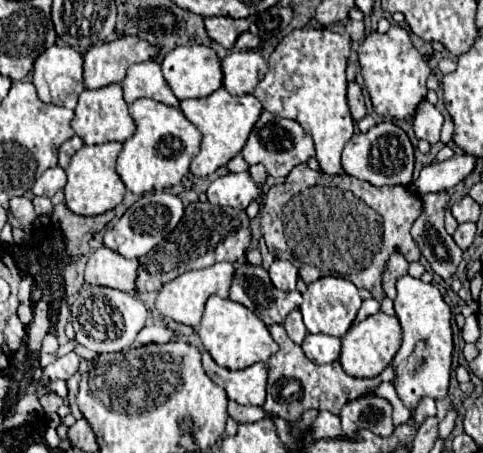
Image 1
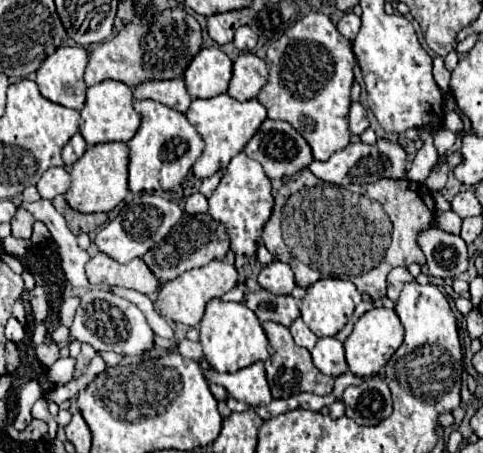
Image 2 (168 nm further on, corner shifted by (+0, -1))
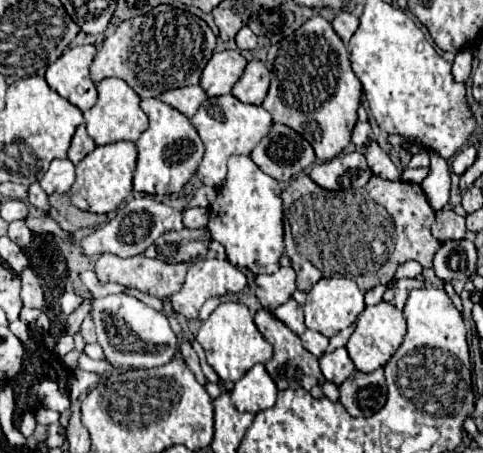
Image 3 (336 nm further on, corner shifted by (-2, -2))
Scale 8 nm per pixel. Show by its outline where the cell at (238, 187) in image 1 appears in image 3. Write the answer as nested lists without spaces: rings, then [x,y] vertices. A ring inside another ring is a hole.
[[[249,156],[229,158],[229,174],[219,188],[217,200],[209,210],[209,224],[213,240],[221,242],[227,258],[235,266],[245,266],[253,274],[271,274],[279,270],[279,256],[283,254],[281,238],[283,206],[279,184],[261,172]]]

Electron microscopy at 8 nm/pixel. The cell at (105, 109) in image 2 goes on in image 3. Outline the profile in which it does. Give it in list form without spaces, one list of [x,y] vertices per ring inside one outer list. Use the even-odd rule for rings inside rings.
[[[119,78],[101,80],[97,84],[97,94],[99,94],[97,104],[85,112],[87,132],[95,140],[97,146],[105,146],[105,144],[121,142],[121,140],[135,142],[147,130],[147,114],[139,106],[141,98],[123,80],[119,80]]]

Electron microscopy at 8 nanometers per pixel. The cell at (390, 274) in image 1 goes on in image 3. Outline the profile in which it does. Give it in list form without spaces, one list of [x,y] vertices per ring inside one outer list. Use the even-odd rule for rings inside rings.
[[[413,278],[413,280],[395,280],[393,284],[389,284],[389,288],[391,288],[393,294],[395,294],[395,308],[397,308],[397,310],[403,310],[409,290],[413,290],[413,288],[423,288],[423,282],[417,280],[417,278]]]

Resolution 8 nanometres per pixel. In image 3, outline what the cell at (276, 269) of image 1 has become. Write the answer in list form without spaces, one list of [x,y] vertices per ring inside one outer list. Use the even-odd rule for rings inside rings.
[[[281,266],[273,274],[259,274],[255,278],[257,300],[263,308],[271,310],[273,306],[285,304],[295,292],[295,270],[291,266]]]

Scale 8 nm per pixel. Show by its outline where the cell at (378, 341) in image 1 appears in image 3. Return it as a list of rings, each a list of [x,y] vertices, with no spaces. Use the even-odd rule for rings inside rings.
[[[379,302],[377,306],[367,306],[357,316],[357,328],[351,334],[345,348],[347,348],[349,358],[353,360],[353,364],[359,372],[373,372],[373,370],[387,364],[387,360],[401,346],[403,338],[405,338],[405,318],[403,318],[403,314],[393,304]]]

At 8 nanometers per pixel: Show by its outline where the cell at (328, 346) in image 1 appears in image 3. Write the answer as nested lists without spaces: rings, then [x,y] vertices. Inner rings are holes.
[[[337,348],[337,350],[321,356],[321,372],[329,382],[339,386],[355,372],[355,364],[351,362],[345,348]]]

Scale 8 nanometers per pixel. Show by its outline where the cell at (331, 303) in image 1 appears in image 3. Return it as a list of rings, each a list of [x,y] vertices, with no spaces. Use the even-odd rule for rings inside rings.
[[[321,278],[309,292],[307,292],[307,302],[303,306],[303,312],[307,312],[307,328],[317,330],[323,336],[331,338],[337,332],[345,330],[349,324],[355,322],[355,318],[363,312],[363,294],[359,286],[351,278]]]

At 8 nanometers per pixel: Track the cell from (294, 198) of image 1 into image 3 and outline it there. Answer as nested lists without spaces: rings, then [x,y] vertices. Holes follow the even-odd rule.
[[[305,174],[289,182],[281,200],[287,226],[285,254],[291,258],[295,270],[299,270],[301,260],[309,260],[323,276],[349,276],[361,292],[367,292],[379,284],[387,286],[397,266],[407,260],[417,260],[423,268],[431,266],[441,242],[431,236],[435,210],[429,206],[421,186],[399,180],[391,182],[379,176],[373,176],[371,182],[365,188],[349,190],[349,194],[325,190]]]

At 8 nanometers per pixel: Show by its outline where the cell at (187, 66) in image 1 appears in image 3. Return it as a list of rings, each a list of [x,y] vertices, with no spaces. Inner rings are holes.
[[[239,50],[215,52],[201,74],[201,88],[209,98],[229,94],[233,84],[241,78],[247,60]]]

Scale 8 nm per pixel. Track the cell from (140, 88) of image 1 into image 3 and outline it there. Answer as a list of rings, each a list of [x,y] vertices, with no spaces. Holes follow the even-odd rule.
[[[183,86],[183,88],[163,92],[159,96],[159,100],[173,106],[181,114],[185,114],[187,118],[191,118],[197,112],[197,108],[201,106],[201,102],[207,100],[207,96],[201,86]]]

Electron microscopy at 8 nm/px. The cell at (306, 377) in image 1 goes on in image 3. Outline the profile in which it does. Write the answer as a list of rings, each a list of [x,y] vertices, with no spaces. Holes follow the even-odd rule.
[[[259,310],[255,314],[255,324],[259,328],[259,332],[263,334],[263,338],[273,346],[273,358],[265,364],[267,372],[271,374],[273,382],[277,384],[279,390],[297,390],[299,388],[305,388],[305,390],[311,390],[313,386],[317,384],[325,384],[325,378],[319,370],[319,358],[309,354],[303,346],[301,346],[301,340],[297,334],[293,334],[283,322],[279,322],[277,318],[273,318],[267,310]]]

